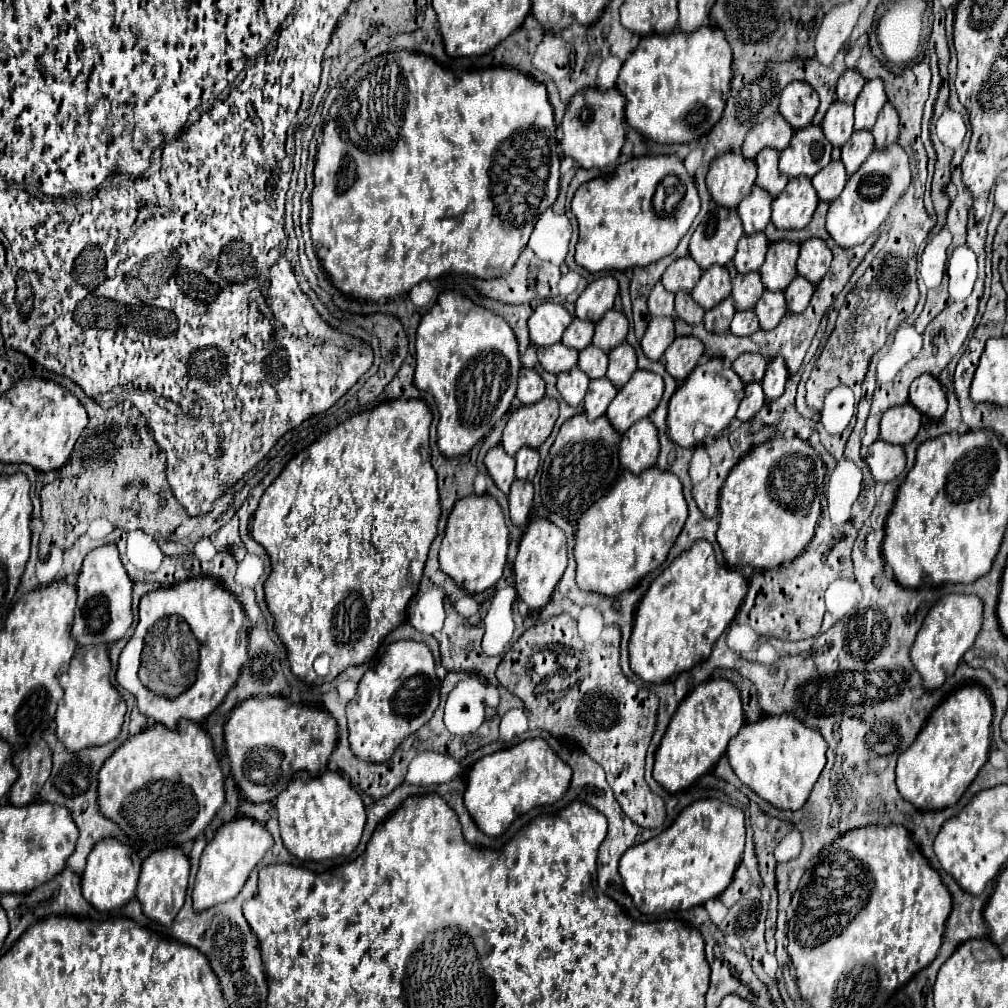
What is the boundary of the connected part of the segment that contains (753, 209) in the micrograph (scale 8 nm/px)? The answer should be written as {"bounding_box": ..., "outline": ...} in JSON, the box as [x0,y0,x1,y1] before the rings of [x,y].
{"bounding_box":[737,187,771,233],"outline":[[[753,187],[751,193],[739,203],[737,213],[743,221],[745,233],[757,233],[763,231],[767,227],[767,223],[771,221],[771,195],[767,189],[763,187]]]}

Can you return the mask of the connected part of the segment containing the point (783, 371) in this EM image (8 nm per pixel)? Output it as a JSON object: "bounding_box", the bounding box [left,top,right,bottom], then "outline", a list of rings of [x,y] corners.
{"bounding_box":[761,357,789,401],"outline":[[[773,357],[773,359],[769,361],[769,369],[767,369],[767,373],[765,373],[763,381],[761,381],[763,391],[765,391],[765,397],[767,397],[769,401],[773,401],[773,399],[777,399],[777,397],[783,395],[787,377],[789,377],[789,371],[787,371],[787,367],[785,367],[783,357]]]}

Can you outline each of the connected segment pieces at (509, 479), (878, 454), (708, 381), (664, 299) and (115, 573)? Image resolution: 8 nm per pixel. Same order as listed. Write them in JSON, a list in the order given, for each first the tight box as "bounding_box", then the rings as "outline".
[{"bounding_box":[485,445,515,495],"outline":[[[501,445],[493,447],[485,455],[485,467],[495,481],[495,485],[507,495],[509,487],[515,479],[515,459],[503,451]]]},{"bounding_box":[867,441,905,483],"outline":[[[875,441],[867,453],[867,465],[871,475],[879,483],[893,481],[905,469],[905,451],[901,445],[891,445],[885,441]]]},{"bounding_box":[667,357,743,447],"outline":[[[719,357],[697,365],[685,383],[669,399],[667,427],[671,439],[681,447],[695,447],[708,437],[719,436],[733,421],[743,399],[743,381],[733,369],[727,369]]]},{"bounding_box":[649,283,673,317],"outline":[[[657,283],[649,295],[649,313],[653,317],[673,317],[673,293]]]},{"bounding_box":[71,543,133,645],"outline":[[[113,543],[101,545],[93,549],[81,567],[77,579],[77,607],[75,607],[75,621],[71,635],[79,645],[99,645],[99,643],[113,643],[125,635],[129,629],[133,615],[131,615],[131,579],[119,559],[119,551]]]}]

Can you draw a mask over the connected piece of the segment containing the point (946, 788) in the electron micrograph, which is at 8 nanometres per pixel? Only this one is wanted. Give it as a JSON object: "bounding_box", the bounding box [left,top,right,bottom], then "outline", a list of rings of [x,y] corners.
{"bounding_box":[897,685,993,811],"outline":[[[965,685],[933,709],[917,741],[897,761],[897,787],[905,801],[917,809],[935,811],[951,807],[965,793],[989,755],[993,703],[979,685]]]}

